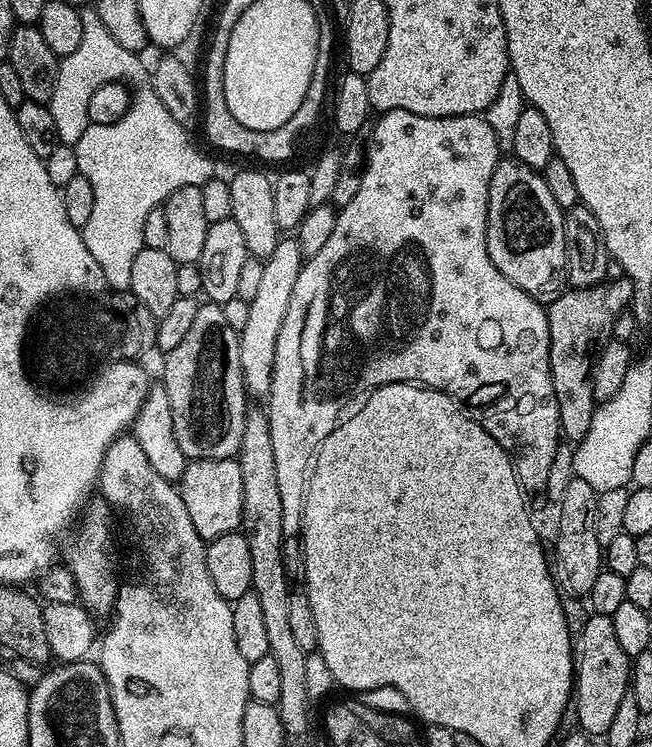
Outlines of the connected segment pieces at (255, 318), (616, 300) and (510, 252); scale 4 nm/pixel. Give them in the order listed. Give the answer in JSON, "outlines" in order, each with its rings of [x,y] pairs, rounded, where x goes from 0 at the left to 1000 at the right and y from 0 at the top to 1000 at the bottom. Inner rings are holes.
{"outlines":[[[[452,319],[425,320],[420,340],[414,340],[405,349],[397,387],[390,392],[390,399],[380,403],[383,420],[377,424],[377,436],[371,436],[365,447],[368,452],[365,479],[371,485],[376,521],[388,531],[410,531],[414,522],[414,511],[420,501],[420,463],[426,458],[426,442],[433,442],[433,431],[445,410],[445,394],[451,394],[451,378],[457,378],[457,367],[468,347],[460,339],[460,327]]],[[[956,367],[946,371],[946,375],[928,372],[922,380],[903,386],[873,384],[871,391],[860,390],[837,412],[844,436],[844,506],[850,533],[856,533],[859,576],[867,590],[877,589],[871,592],[888,592],[899,576],[905,576],[908,557],[917,545],[908,521],[911,478],[923,456],[937,446],[943,428],[969,404],[966,372]]],[[[768,213],[752,238],[745,329],[752,351],[788,383],[830,404],[845,403],[854,395],[853,373],[860,373],[868,351],[865,284],[850,270],[833,234],[794,213]]]]}

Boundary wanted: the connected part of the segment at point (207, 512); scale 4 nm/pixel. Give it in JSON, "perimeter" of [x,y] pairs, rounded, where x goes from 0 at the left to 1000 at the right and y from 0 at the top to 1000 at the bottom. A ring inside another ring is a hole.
{"perimeter":[[[367,614],[354,616],[288,616],[282,622],[282,633],[273,644],[276,665],[285,672],[285,684],[291,688],[291,699],[298,699],[298,710],[314,726],[334,720],[340,715],[353,715],[368,707],[371,693],[371,629]]]}

